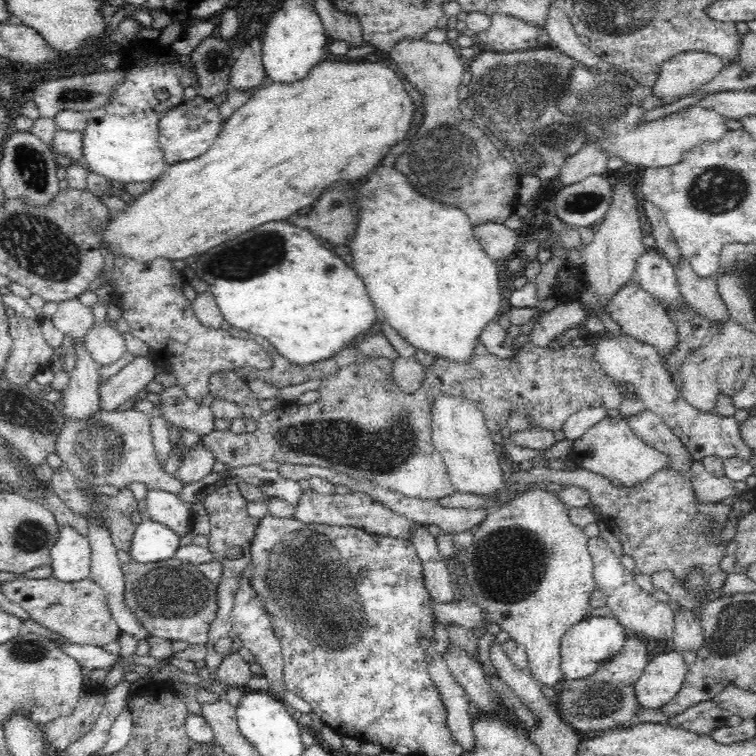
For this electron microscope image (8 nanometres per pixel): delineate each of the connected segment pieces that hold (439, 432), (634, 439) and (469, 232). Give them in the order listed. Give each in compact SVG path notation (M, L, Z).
M439 394L432 404L431 439L434 448L441 454L446 472L456 491L470 494L494 494L507 474L502 470L494 442L482 412L476 404L462 396Z
M620 416L602 418L591 426L570 446L568 459L584 470L598 474L608 480L620 480L624 486L634 486L648 480L654 473L666 467L672 458L648 446Z
M378 165L368 174L367 180L364 184L358 187L358 196L354 198L352 205L358 204L358 226L354 236L347 241L347 246L351 250L353 257L354 270L358 272L358 276L362 278L362 282L368 288L368 295L372 299L372 303L376 310L384 316L385 322L389 324L396 332L408 341L416 350L424 351L432 354L433 357L447 358L452 362L466 362L476 347L481 344L480 336L484 328L491 324L498 314L500 314L500 307L504 304L504 296L500 290L500 276L498 275L498 268L494 259L488 256L488 253L480 246L473 233L475 226L471 225L468 215L455 206L444 204L443 202L434 202L428 196L420 194L410 188L410 182L405 174L392 167L383 167Z

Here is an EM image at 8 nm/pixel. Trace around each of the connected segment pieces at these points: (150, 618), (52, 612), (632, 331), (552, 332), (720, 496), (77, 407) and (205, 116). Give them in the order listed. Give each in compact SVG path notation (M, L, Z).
M173 557L163 561L122 563L125 578L123 601L151 636L207 644L211 622L217 611L217 583L208 580L196 565Z
M52 576L44 579L20 577L2 583L1 591L8 600L20 604L30 614L31 620L64 636L71 643L103 647L121 633L108 607L106 591L92 577L76 582L60 582Z
M631 280L618 290L618 294L608 302L606 313L617 322L622 329L622 333L632 336L635 340L654 346L658 350L662 361L664 361L672 350L676 350L678 346L678 332L676 325L671 321L666 310L655 300L636 280Z
M580 301L562 302L540 316L535 328L528 335L529 343L542 348L548 347L558 334L574 332L574 328L584 322L587 316L587 310Z
M693 460L690 465L689 479L698 502L713 502L720 505L724 498L741 495L749 488L745 481L734 482L710 474L701 460Z
M74 342L76 365L69 374L68 387L63 391L63 414L69 420L86 420L100 412L98 364L94 362L87 347Z
M199 94L192 100L166 110L160 118L158 139L167 164L198 158L204 154L220 134L224 123L219 106L213 99L204 98Z

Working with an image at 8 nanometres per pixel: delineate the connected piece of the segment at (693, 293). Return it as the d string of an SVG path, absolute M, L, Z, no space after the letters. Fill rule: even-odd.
M682 256L679 260L678 266L673 265L673 268L680 284L680 293L686 304L715 324L730 320L728 307L724 305L724 301L716 289L716 280L718 280L719 274L701 278L695 274L686 257Z

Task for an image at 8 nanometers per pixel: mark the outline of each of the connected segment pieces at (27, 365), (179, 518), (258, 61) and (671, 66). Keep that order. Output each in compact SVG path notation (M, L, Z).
M15 315L9 318L9 324L14 346L4 365L5 376L11 383L26 385L34 374L49 366L54 350L44 339L37 319Z
M148 490L145 502L146 512L154 522L167 526L182 537L192 531L193 512L191 506L184 503L178 494L165 490Z
M250 38L250 42L236 54L229 76L229 88L234 90L256 90L268 81L262 63L261 38Z
M690 50L667 58L651 92L665 102L678 101L692 90L710 82L724 68L724 61L715 54Z

